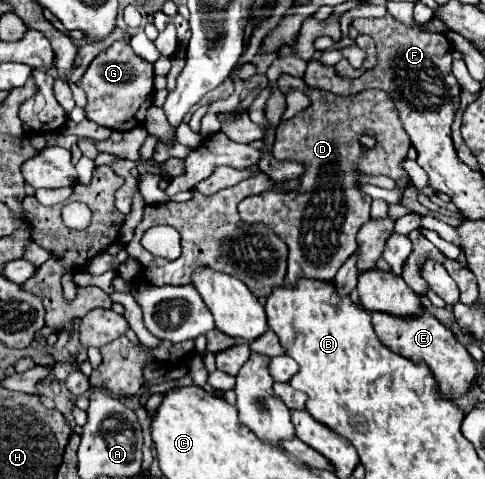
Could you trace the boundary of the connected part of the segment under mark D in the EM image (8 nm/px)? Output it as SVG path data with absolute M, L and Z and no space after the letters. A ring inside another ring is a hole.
M281 75L277 79L279 91L283 95L287 95L291 89L299 89L303 91L309 99L311 105L297 117L287 119L287 121L279 121L277 125L277 139L275 145L271 149L273 157L277 161L297 161L305 167L303 175L299 175L297 179L297 187L295 189L285 189L285 185L289 183L285 181L277 181L275 189L261 193L257 197L247 197L239 203L239 215L245 223L255 225L255 223L263 223L269 229L273 229L273 233L283 239L289 247L289 267L287 267L287 277L285 281L289 285L293 285L299 277L311 277L311 279L319 279L319 281L333 281L335 273L339 271L339 267L347 261L349 255L353 255L357 251L357 231L359 227L369 221L369 207L371 207L371 197L361 189L359 177L363 175L387 175L397 179L405 179L407 189L413 187L407 171L403 169L403 161L407 159L407 151L411 147L411 139L407 137L397 113L395 113L395 105L391 101L391 97L387 97L387 93L379 91L379 89L365 89L361 93L355 95L333 95L321 89L313 89L309 87L301 77L293 77L293 75ZM367 131L375 133L375 147L365 147L359 139L361 135L365 135Z

